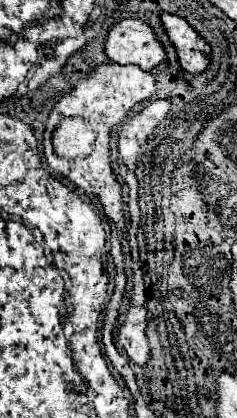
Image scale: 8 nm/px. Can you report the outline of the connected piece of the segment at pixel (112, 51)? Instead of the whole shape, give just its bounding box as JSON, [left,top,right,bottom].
[104,18,166,70]

